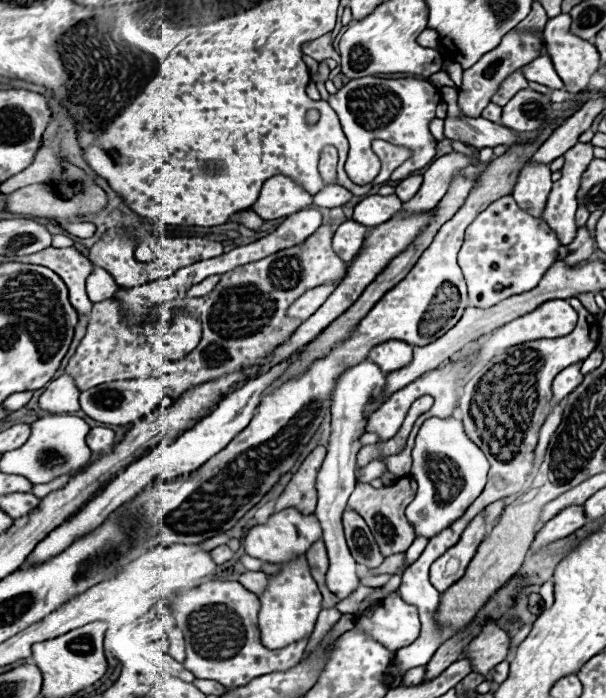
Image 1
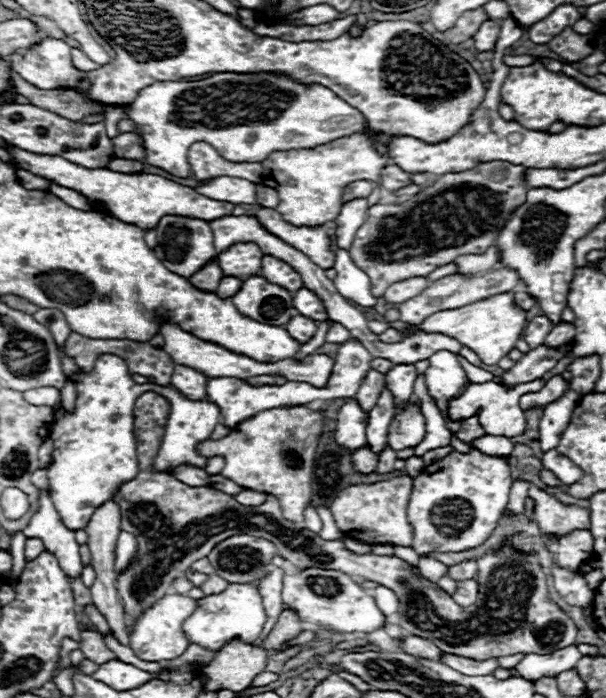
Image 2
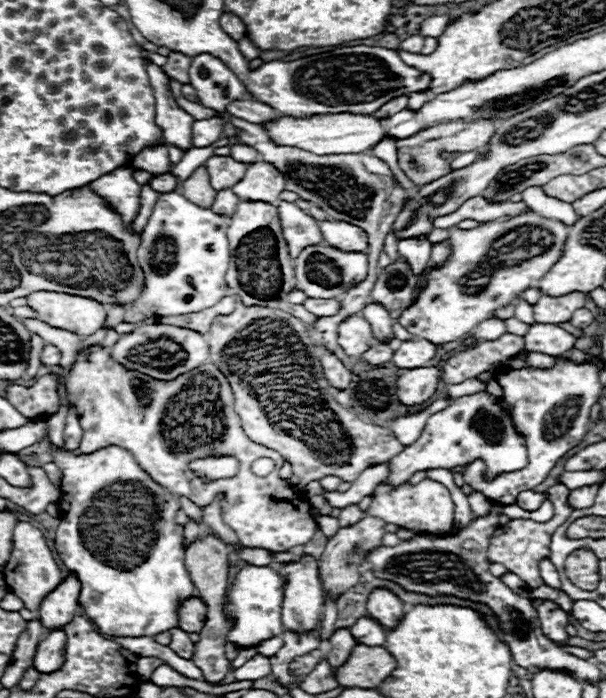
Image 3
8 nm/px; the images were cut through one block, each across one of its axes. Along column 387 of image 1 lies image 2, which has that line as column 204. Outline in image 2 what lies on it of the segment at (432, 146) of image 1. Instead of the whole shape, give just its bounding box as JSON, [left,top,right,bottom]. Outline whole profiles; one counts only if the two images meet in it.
[124,72,364,178]

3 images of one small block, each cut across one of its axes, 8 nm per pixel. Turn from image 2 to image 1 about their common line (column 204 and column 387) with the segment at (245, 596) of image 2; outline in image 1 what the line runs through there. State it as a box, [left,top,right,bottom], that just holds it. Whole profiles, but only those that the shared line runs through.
[356,594,420,652]

